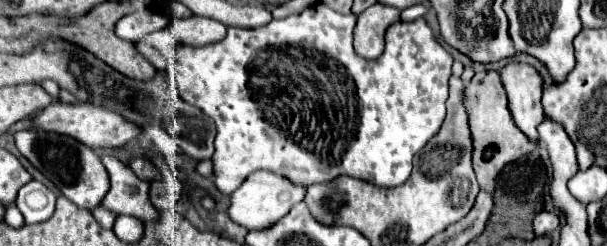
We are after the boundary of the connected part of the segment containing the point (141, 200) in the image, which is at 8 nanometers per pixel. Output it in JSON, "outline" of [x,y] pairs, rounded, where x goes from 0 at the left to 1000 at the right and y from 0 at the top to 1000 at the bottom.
{"outline":[[[168,630],[168,663],[181,711],[181,776],[168,841],[188,874],[214,874],[234,907],[257,898],[260,858],[244,817],[244,744],[231,736],[208,663],[185,630]]]}

